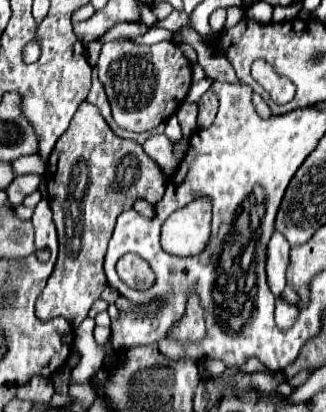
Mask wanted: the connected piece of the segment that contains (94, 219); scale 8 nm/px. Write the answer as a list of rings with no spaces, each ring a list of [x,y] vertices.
[[[86,101],[80,103],[68,131],[58,137],[46,163],[44,181],[54,213],[54,225],[58,229],[60,253],[50,279],[36,301],[36,315],[42,317],[42,321],[64,317],[76,329],[108,285],[102,263],[116,217],[122,211],[132,209],[138,199],[158,203],[164,195],[166,181],[158,163],[144,153],[142,145],[114,135],[100,111]]]

